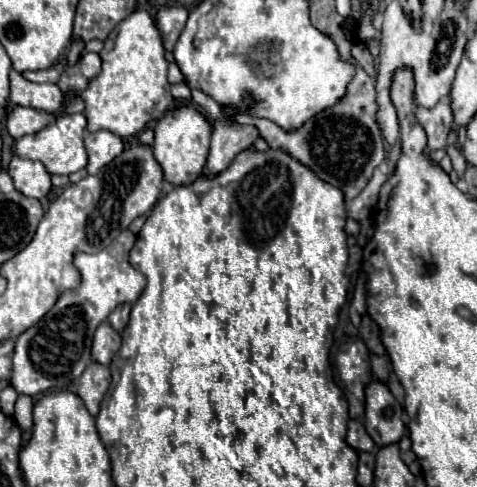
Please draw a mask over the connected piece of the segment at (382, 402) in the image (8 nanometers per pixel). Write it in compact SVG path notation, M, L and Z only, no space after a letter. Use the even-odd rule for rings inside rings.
M372 379L366 385L366 431L378 447L396 443L404 433L402 407L380 379Z

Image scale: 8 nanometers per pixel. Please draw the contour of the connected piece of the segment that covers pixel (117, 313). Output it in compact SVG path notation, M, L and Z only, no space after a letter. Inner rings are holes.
M120 305L120 307L116 307L116 309L108 315L108 323L110 323L118 333L122 333L124 327L128 325L128 317L130 317L130 305Z

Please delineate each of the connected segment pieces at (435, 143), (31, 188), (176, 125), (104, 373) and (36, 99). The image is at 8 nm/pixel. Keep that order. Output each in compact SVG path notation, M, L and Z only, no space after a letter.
M438 103L432 109L418 107L416 109L416 123L420 123L426 131L428 145L424 153L432 153L436 149L446 149L448 145L448 133L450 133L450 123L452 123L452 109L450 103Z
M14 157L8 165L8 173L14 179L14 187L26 197L42 199L52 189L50 175L40 161Z
M180 107L174 111L168 111L162 119L158 119L154 129L154 157L160 163L164 171L164 179L172 185L188 185L194 179L198 179L204 171L208 147L210 147L210 135L212 125L206 121L204 115L200 115L194 107Z
M90 363L90 367L86 367L86 371L82 373L80 385L78 385L78 395L84 401L90 415L94 417L98 415L100 403L108 387L110 387L110 369L98 363Z
M10 71L10 101L20 107L34 107L54 113L62 105L62 91L54 83L32 83L18 71Z

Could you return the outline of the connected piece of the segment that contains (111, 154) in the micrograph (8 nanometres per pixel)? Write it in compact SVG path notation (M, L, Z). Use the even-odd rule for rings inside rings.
M96 131L96 133L86 133L84 139L86 151L88 151L88 173L96 175L106 163L116 159L124 151L124 143L118 135L110 131Z

